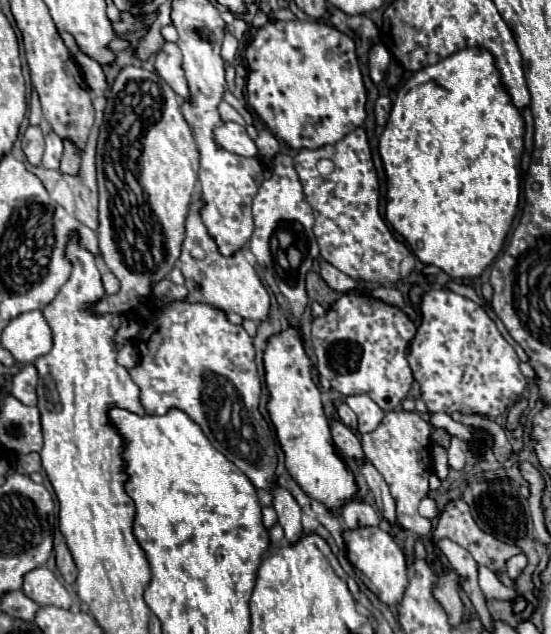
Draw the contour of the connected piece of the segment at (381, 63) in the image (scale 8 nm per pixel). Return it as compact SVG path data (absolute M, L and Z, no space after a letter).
M374 45L368 53L368 67L370 67L370 77L374 83L380 83L386 75L390 63L390 53L384 45Z

